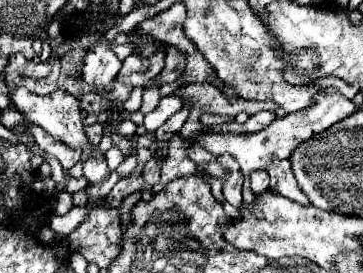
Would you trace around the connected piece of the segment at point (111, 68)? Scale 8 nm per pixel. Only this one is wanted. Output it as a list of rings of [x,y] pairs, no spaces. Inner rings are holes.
[[[102,39],[100,43],[88,49],[84,57],[84,67],[82,67],[82,79],[88,85],[94,85],[96,89],[112,91],[112,81],[118,75],[120,65],[122,61],[112,51],[110,41]]]

